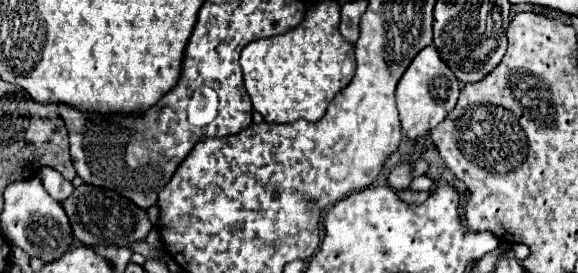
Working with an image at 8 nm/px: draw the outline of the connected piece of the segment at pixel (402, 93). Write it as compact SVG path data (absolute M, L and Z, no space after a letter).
M424 48L418 52L418 56L412 60L410 68L404 72L398 88L396 88L396 104L400 110L400 122L402 132L408 140L420 140L426 138L430 128L440 124L456 106L460 94L460 82L450 72L450 68L442 62L436 48Z

